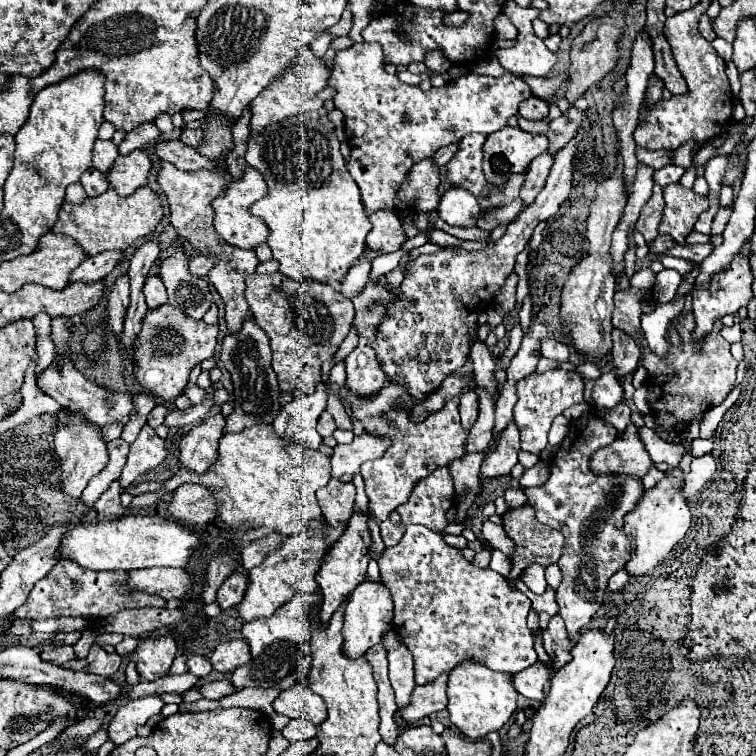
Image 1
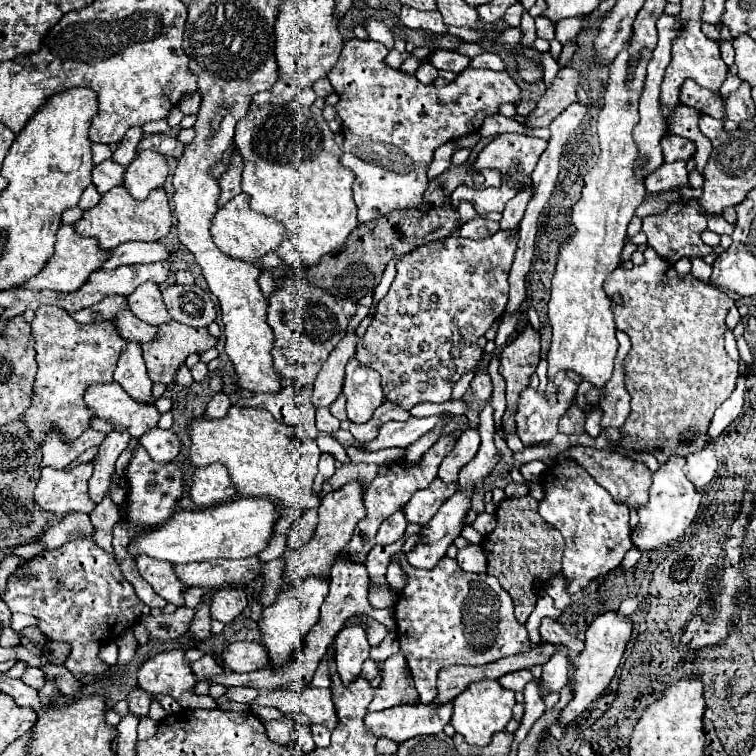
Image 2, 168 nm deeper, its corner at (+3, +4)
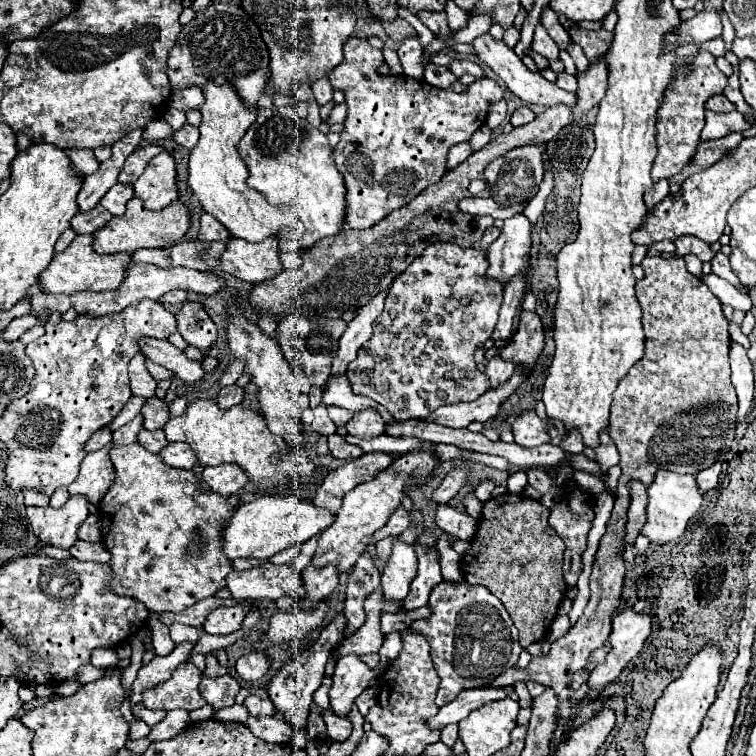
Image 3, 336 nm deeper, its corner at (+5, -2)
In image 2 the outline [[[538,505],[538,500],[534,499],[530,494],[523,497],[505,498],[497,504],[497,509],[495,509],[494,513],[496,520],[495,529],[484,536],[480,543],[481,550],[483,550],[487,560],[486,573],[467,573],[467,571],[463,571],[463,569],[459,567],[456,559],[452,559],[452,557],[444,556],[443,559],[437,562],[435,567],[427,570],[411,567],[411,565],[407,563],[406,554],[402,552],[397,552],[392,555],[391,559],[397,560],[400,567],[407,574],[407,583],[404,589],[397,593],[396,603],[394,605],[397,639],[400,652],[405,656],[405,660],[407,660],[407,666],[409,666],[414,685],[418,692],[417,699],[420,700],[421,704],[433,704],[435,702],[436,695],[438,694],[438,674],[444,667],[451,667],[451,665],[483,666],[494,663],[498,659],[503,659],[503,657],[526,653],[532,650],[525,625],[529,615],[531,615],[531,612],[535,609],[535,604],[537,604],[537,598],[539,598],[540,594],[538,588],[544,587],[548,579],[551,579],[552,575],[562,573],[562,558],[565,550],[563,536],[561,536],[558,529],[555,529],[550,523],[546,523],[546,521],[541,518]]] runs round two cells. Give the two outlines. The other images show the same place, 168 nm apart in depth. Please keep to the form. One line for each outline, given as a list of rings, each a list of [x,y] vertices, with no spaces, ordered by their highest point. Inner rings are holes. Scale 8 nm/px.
[[[532,495],[523,497],[505,498],[497,504],[495,509],[495,529],[481,540],[481,550],[487,560],[486,573],[494,575],[501,587],[509,593],[513,600],[514,614],[519,624],[526,625],[529,615],[535,609],[539,598],[539,587],[544,587],[552,575],[562,573],[562,558],[565,550],[565,541],[560,531],[541,518],[538,510],[539,502]]]
[[[406,554],[392,555],[406,572],[407,583],[397,593],[394,605],[396,633],[399,648],[407,660],[414,685],[421,704],[433,704],[438,694],[438,674],[451,665],[483,666],[503,657],[526,653],[532,645],[525,625],[519,624],[514,614],[513,600],[494,575],[488,573],[467,573],[457,564],[456,559],[444,556],[435,567],[416,569],[406,560]]]

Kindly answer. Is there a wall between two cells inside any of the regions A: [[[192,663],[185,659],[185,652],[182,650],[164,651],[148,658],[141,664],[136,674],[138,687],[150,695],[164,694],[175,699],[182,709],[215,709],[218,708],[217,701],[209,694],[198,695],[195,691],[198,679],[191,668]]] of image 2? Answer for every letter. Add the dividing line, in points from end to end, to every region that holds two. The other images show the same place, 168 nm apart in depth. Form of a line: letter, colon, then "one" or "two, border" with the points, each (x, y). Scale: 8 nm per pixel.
A: one

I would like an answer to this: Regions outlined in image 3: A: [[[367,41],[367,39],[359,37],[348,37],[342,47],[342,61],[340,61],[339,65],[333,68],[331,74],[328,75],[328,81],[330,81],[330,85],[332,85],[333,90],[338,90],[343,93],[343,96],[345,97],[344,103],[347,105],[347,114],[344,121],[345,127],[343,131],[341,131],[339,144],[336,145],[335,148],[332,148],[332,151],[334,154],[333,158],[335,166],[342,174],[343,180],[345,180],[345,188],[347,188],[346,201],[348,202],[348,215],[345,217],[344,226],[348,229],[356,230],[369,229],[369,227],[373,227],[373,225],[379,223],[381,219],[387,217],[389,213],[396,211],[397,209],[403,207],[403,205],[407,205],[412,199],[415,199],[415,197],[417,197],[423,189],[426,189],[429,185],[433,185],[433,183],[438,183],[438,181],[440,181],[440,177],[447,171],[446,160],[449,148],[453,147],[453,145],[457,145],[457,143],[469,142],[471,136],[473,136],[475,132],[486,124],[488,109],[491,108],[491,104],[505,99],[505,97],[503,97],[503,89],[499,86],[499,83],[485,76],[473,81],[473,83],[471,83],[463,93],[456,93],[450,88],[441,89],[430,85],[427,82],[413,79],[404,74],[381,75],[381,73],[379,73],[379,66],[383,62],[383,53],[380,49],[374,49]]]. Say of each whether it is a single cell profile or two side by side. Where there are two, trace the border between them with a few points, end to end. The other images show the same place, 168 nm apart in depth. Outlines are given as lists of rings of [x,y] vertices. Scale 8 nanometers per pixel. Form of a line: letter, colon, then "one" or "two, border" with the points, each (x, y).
A: one

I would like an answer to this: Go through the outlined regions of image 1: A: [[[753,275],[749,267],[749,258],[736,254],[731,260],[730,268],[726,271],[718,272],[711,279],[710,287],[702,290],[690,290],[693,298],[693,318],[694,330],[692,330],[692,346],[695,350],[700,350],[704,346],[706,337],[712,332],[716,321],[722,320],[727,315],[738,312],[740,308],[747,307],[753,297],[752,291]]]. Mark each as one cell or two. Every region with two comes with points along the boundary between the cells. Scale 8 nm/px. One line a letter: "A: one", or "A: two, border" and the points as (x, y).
A: one

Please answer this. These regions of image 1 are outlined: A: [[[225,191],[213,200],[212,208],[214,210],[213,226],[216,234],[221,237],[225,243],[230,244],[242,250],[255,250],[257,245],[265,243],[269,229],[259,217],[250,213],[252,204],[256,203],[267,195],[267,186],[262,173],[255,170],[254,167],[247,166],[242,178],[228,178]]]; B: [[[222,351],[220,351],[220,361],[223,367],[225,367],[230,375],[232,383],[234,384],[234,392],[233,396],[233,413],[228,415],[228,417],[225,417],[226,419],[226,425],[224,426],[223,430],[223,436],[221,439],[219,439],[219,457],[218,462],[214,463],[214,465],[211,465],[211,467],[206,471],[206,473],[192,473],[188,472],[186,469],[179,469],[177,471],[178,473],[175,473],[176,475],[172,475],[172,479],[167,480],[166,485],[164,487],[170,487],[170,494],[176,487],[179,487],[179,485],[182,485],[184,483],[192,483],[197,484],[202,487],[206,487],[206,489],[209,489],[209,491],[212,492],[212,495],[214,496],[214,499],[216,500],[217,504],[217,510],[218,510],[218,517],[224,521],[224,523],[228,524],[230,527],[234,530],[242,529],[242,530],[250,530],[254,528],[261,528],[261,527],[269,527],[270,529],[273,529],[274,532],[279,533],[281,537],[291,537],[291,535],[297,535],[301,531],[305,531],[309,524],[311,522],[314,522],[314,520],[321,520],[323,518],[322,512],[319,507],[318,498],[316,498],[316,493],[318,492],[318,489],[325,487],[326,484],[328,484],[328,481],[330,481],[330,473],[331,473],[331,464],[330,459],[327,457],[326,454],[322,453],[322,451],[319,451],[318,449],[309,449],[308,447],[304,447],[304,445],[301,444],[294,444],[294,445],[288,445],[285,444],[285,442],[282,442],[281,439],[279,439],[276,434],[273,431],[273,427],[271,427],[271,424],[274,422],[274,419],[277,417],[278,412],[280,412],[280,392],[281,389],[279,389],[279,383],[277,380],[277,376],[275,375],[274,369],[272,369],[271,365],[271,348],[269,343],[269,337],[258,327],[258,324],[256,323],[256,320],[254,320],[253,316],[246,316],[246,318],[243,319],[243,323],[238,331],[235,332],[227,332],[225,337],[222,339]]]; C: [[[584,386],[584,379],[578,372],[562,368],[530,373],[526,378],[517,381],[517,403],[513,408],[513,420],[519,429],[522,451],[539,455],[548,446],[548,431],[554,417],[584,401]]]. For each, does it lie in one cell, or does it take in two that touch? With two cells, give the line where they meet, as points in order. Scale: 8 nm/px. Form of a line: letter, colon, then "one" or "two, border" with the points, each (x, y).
A: one
B: two, border (270, 424), (261, 422), (247, 426), (237, 432), (228, 432), (223, 435)
C: one

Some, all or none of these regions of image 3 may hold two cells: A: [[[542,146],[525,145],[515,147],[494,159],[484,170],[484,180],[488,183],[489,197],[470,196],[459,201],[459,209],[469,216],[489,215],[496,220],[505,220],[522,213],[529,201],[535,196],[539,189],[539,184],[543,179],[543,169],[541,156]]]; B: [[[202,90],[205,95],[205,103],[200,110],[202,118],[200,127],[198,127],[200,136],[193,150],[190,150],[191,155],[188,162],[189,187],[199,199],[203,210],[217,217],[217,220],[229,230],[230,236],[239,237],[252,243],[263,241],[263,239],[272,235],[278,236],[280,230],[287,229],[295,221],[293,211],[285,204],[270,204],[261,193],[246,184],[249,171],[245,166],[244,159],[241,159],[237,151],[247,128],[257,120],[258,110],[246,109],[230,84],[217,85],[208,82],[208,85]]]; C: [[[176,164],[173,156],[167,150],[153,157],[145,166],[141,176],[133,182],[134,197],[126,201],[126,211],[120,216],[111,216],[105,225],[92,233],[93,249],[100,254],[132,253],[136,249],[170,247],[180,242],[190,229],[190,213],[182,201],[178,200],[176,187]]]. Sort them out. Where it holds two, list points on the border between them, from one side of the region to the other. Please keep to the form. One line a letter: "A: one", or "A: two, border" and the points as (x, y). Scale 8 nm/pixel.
A: one
B: one
C: two, border (134, 196), (146, 207), (152, 209), (161, 208), (173, 200), (177, 200)

